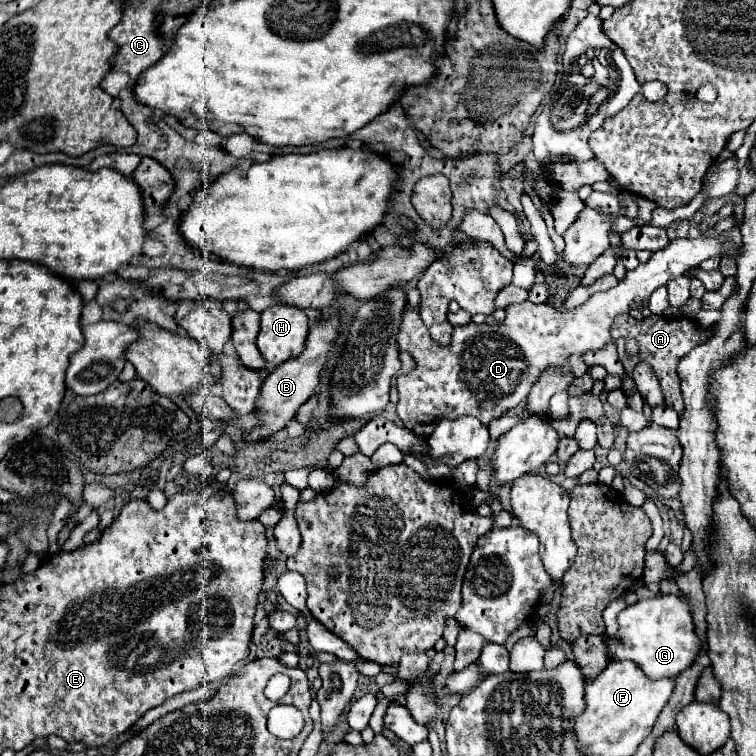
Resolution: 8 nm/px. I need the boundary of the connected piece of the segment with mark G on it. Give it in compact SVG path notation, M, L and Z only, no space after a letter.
M655 595L651 599L641 599L635 605L623 609L617 617L619 633L617 643L609 643L611 659L631 659L635 661L649 679L675 677L685 671L697 659L703 641L699 639L693 623L691 603L683 595Z

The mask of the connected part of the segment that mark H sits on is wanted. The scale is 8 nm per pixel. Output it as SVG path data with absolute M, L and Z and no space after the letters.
M273 305L261 313L261 329L257 335L257 347L263 359L271 365L299 355L309 333L307 315L289 305Z

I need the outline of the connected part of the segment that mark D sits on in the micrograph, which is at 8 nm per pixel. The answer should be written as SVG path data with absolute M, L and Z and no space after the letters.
M727 235L699 239L677 237L669 243L669 247L653 253L645 265L627 271L627 277L619 281L617 287L591 295L587 303L573 311L559 311L551 303L511 303L505 307L505 319L499 325L471 321L455 327L449 347L441 347L431 341L417 309L409 311L403 315L397 345L415 359L415 369L397 377L397 415L405 427L413 429L421 437L429 437L441 419L457 419L461 415L473 415L487 425L491 419L519 407L527 399L531 387L539 381L541 373L549 367L561 369L575 353L581 355L603 349L609 343L609 327L615 315L629 313L635 307L635 299L639 299L639 311L647 317L649 309L643 301L649 299L655 289L715 255L737 259L741 253L739 249L741 243L735 243Z

